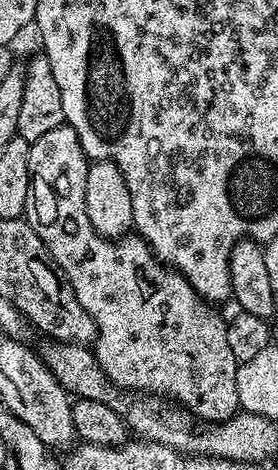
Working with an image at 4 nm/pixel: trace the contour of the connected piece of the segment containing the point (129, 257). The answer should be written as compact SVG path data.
M64 121L57 129L51 129L49 133L45 133L41 137L37 137L37 141L31 144L29 149L29 173L31 174L31 194L29 196L29 207L33 212L35 210L35 219L33 218L34 228L41 237L41 241L47 246L48 253L51 254L51 260L63 272L65 282L73 289L73 293L77 297L77 301L81 301L81 309L85 309L85 313L89 313L89 317L95 323L95 341L93 350L95 352L95 360L99 363L100 369L105 373L105 377L109 377L109 381L116 387L127 391L139 391L135 393L146 393L151 397L164 397L168 395L171 399L176 399L180 403L180 408L188 407L197 418L203 419L204 424L212 425L214 423L224 423L227 419L232 419L240 410L239 398L237 397L237 362L233 355L233 349L229 347L229 333L227 332L228 320L222 319L217 312L214 311L212 304L204 299L198 291L193 289L193 285L189 285L189 281L184 275L172 269L168 264L164 263L151 246L147 244L147 240L138 233L128 233L114 241L103 238L93 229L93 225L89 221L89 213L85 205L85 183L87 181L87 168L89 160L87 154L81 149L81 141L77 137L77 133Z

